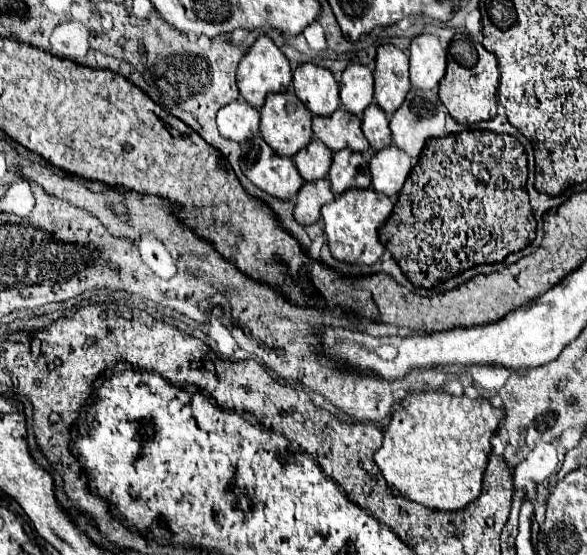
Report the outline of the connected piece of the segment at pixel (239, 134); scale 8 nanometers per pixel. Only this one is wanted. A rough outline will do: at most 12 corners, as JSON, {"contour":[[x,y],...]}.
{"contour":[[237,99],[217,113],[225,139],[245,141],[259,129],[259,111]]}

